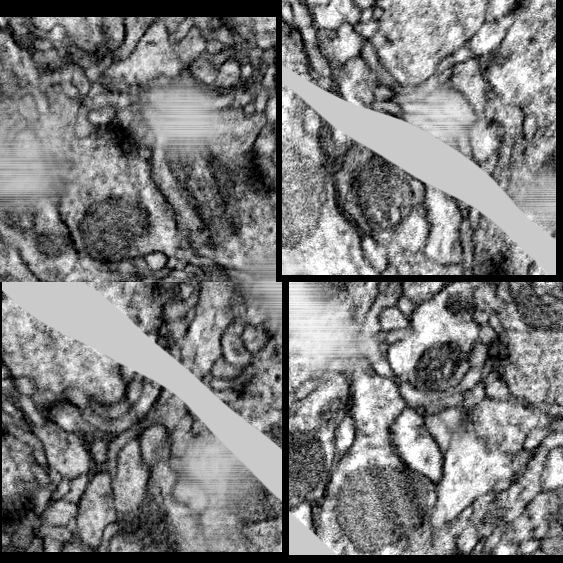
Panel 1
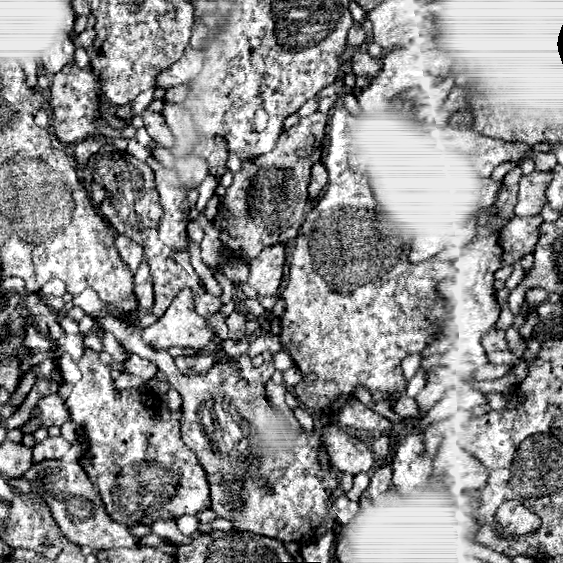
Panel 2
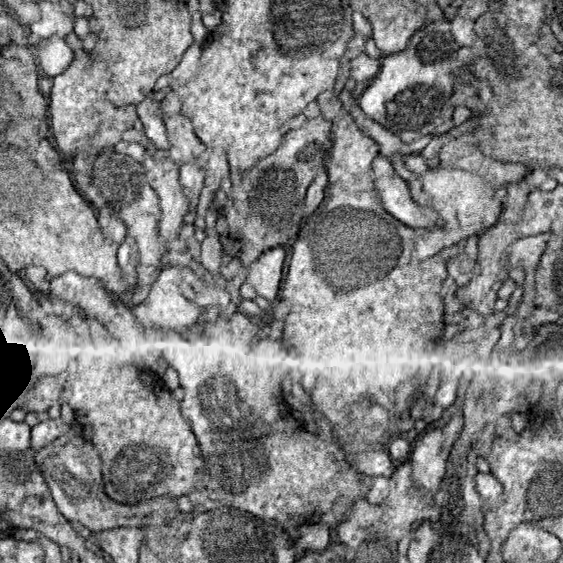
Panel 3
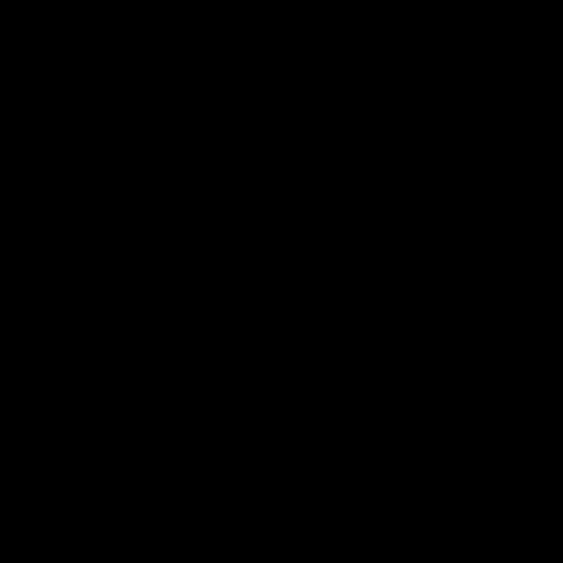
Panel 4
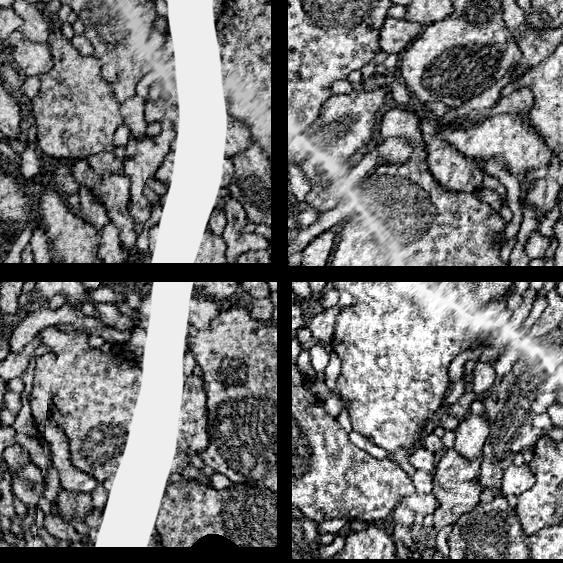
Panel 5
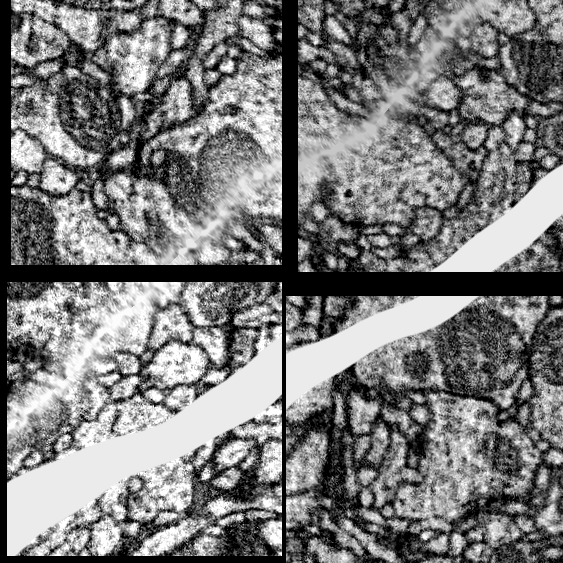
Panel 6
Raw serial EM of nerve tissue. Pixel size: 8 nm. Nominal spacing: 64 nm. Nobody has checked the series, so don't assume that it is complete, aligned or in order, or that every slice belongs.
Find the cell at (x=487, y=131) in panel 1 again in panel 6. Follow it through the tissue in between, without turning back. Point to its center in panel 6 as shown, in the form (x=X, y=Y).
(x=214, y=341)

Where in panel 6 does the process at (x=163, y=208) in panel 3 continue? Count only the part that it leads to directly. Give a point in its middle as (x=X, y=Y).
(x=175, y=364)

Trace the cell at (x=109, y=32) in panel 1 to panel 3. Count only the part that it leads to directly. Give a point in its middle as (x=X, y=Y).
(x=127, y=260)

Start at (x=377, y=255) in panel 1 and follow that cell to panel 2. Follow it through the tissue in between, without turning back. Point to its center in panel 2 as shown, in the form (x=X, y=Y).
(x=133, y=255)

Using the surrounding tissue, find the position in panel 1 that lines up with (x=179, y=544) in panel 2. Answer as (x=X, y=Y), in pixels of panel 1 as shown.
(x=150, y=278)

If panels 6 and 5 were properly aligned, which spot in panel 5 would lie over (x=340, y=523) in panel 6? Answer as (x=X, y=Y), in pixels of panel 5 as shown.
(x=41, y=301)

